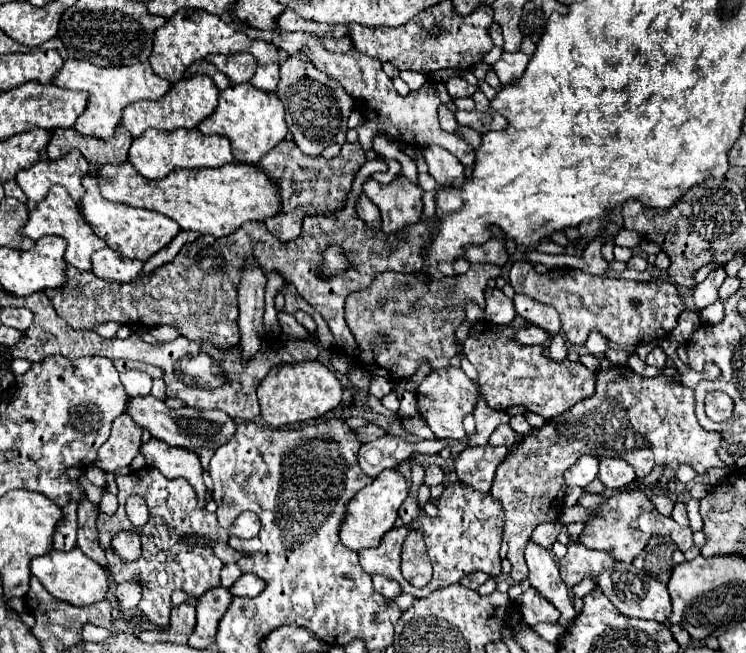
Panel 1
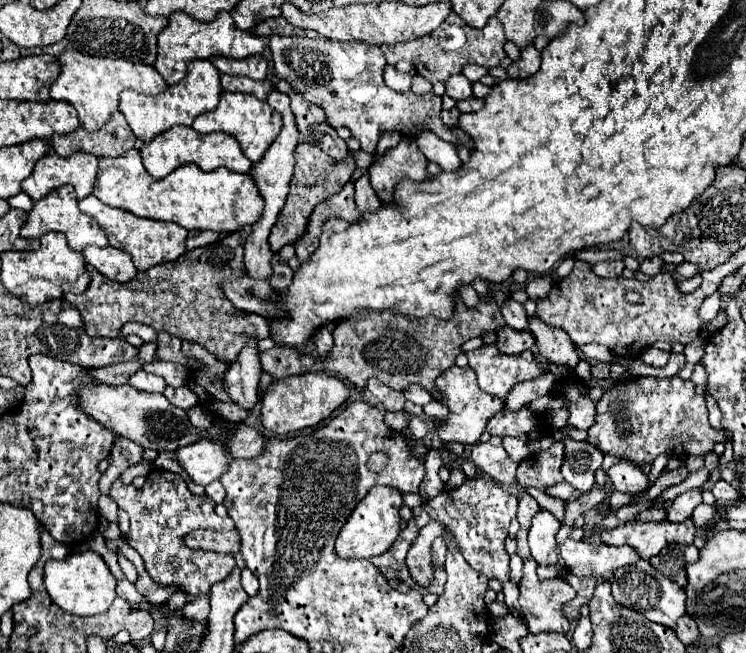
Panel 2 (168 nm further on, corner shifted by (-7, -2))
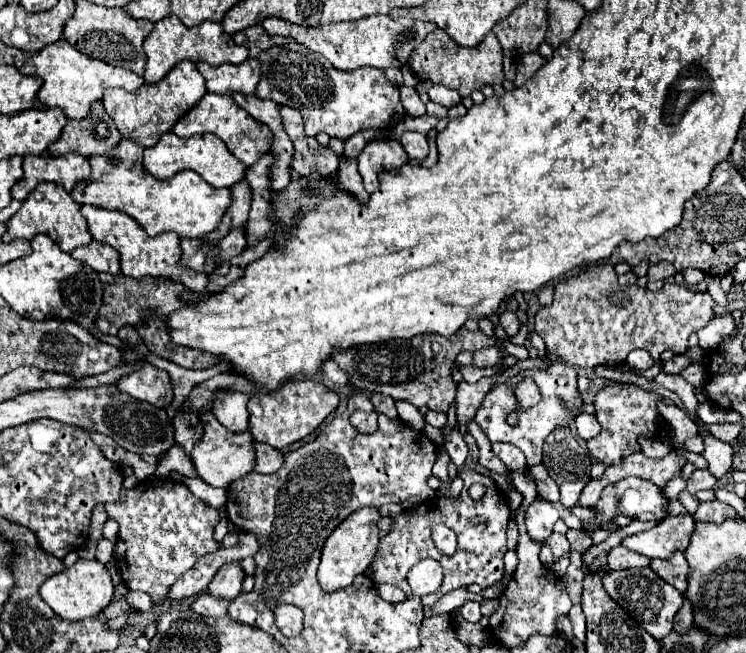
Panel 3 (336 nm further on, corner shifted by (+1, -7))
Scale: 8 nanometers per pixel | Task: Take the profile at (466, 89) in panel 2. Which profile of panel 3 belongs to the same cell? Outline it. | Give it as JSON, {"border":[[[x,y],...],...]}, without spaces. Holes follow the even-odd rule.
{"border":[[[433,86],[433,88],[429,88],[427,94],[429,94],[431,102],[437,102],[437,104],[447,106],[447,108],[451,108],[451,106],[461,102],[461,96],[455,90],[449,90],[445,86]]]}

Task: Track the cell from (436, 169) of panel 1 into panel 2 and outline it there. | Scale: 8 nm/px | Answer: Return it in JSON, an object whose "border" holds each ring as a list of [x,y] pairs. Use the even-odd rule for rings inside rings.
{"border":[[[423,131],[415,137],[419,149],[423,151],[423,155],[431,161],[435,161],[441,171],[447,171],[447,173],[457,173],[457,169],[463,165],[459,155],[457,155],[457,149],[455,145],[439,139],[435,133],[431,131]]]}

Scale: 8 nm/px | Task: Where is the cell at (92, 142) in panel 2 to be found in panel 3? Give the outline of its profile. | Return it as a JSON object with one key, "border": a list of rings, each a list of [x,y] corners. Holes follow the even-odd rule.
{"border":[[[101,102],[91,104],[91,114],[85,122],[67,122],[57,142],[49,146],[53,156],[63,156],[67,152],[77,152],[83,156],[105,154],[121,140],[115,122],[107,116]]]}

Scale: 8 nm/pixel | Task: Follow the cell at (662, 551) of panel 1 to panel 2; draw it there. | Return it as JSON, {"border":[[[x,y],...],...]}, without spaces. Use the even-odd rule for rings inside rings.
{"border":[[[667,545],[659,555],[651,557],[651,565],[661,571],[663,575],[667,575],[671,581],[675,581],[677,585],[685,587],[687,577],[685,577],[685,565],[687,563],[695,563],[699,557],[699,549],[695,545]]]}

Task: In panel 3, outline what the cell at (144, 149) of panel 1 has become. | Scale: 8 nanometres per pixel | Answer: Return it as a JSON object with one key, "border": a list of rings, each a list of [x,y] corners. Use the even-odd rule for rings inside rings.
{"border":[[[167,132],[161,136],[161,140],[155,146],[145,148],[143,164],[145,164],[147,172],[151,172],[159,180],[171,178],[181,168],[191,168],[213,188],[231,188],[233,184],[237,184],[245,176],[243,162],[239,162],[229,152],[229,148],[223,144],[223,140],[219,140],[213,134],[203,134],[203,136],[199,134],[199,136],[191,136],[191,138],[181,138],[173,132]]]}

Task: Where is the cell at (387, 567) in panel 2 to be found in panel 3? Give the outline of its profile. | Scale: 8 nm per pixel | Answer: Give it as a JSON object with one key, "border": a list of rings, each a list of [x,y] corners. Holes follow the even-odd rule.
{"border":[[[461,470],[459,476],[465,482],[465,488],[463,488],[461,496],[457,496],[457,498],[435,496],[435,498],[429,498],[429,500],[421,502],[419,506],[415,506],[411,510],[403,510],[401,514],[397,514],[393,518],[393,526],[381,538],[377,554],[375,554],[373,564],[371,564],[375,582],[393,584],[393,586],[401,588],[407,596],[413,596],[413,592],[407,584],[407,572],[419,560],[435,558],[441,564],[443,572],[445,572],[445,580],[443,580],[441,588],[435,594],[429,594],[429,596],[421,598],[421,604],[425,606],[425,604],[437,602],[443,594],[447,594],[455,588],[467,588],[471,584],[479,584],[481,588],[489,588],[505,576],[505,568],[503,568],[503,556],[507,552],[507,534],[505,532],[507,532],[509,514],[511,514],[511,510],[507,506],[507,500],[497,490],[497,486],[491,482],[491,478],[485,478],[485,476],[481,476],[477,472],[471,472],[471,470]],[[475,482],[481,482],[481,484],[487,486],[487,492],[481,500],[473,500],[467,494],[469,486],[475,484]],[[433,524],[445,524],[457,534],[459,544],[457,544],[457,550],[455,550],[453,558],[445,558],[435,548],[435,544],[431,540],[431,526]]]}

